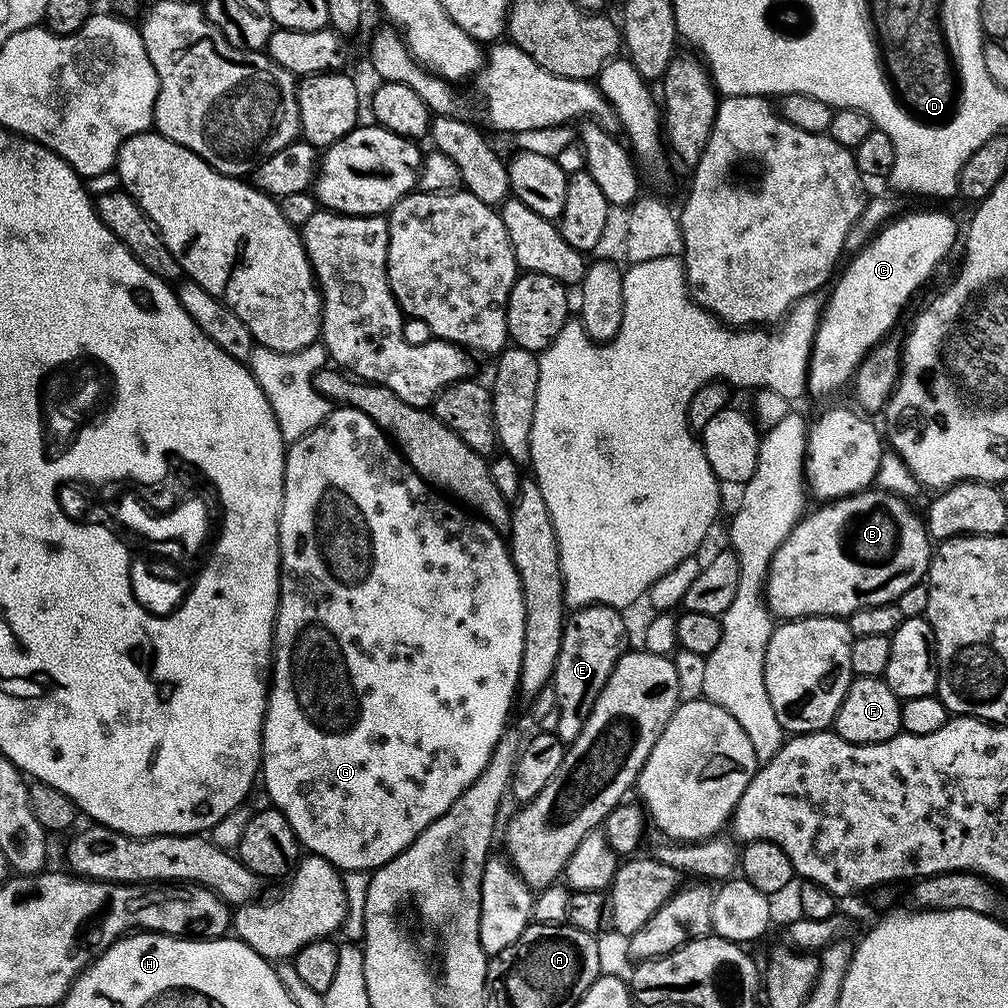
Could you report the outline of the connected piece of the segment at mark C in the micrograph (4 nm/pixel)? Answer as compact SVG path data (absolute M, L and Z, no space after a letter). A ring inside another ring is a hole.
M908 212L888 221L867 245L855 253L844 273L831 285L832 297L826 300L820 313L820 325L814 338L812 357L808 359L808 392L816 396L832 396L839 388L847 389L856 374L856 367L865 356L889 335L896 319L904 312L908 299L927 282L932 271L944 260L944 255L958 244L956 224L944 212Z

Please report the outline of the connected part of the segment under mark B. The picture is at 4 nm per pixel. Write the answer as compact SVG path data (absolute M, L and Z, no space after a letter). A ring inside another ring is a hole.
M877 486L841 496L839 500L821 503L801 518L769 564L764 585L768 611L785 621L806 616L839 616L847 618L859 608L891 604L910 586L927 577L934 551L933 541L921 513L912 512L912 504L903 496L885 492Z

